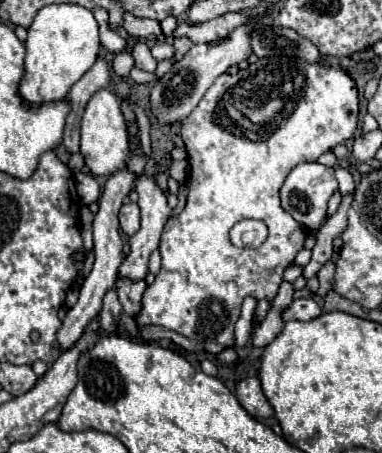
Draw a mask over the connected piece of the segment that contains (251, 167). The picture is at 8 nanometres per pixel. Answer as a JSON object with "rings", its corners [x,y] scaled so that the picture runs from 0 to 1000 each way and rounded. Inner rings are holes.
{"rings":[[[691,126],[691,130],[675,130],[670,139],[649,143],[649,152],[639,157],[623,157],[618,166],[576,166],[560,188],[539,201],[539,210],[529,214],[529,223],[518,227],[518,236],[503,245],[503,254],[476,272],[476,307],[482,307],[482,320],[487,320],[487,333],[492,333],[492,360],[497,360],[497,382],[492,382],[492,444],[487,444],[487,457],[476,461],[476,470],[466,479],[445,479],[435,501],[429,501],[429,514],[424,514],[424,528],[419,528],[419,563],[424,563],[424,594],[408,611],[408,620],[382,638],[377,656],[372,656],[372,687],[361,691],[356,700],[356,713],[361,713],[361,726],[366,726],[366,740],[377,753],[419,753],[424,744],[455,753],[461,762],[482,766],[487,775],[539,775],[550,784],[565,784],[576,779],[581,770],[592,766],[607,766],[613,762],[613,713],[628,695],[628,678],[634,678],[634,664],[639,656],[665,656],[665,660],[696,660],[696,664],[712,664],[728,647],[728,634],[738,625],[738,603],[743,594],[770,576],[770,563],[796,545],[796,528],[801,528],[801,506],[775,492],[759,475],[749,475],[749,466],[738,466],[733,457],[733,435],[728,435],[728,422],[733,422],[733,408],[743,404],[749,386],[780,364],[780,360],[801,360],[801,355],[827,355],[843,338],[864,333],[869,325],[901,316],[906,307],[921,307],[927,294],[932,294],[932,272],[937,272],[937,196],[932,196],[932,183],[927,174],[911,166],[906,152],[895,152],[890,143],[843,143],[843,139],[801,139],[796,130],[780,130],[780,126]],[[634,483],[681,483],[702,497],[702,528],[670,545],[670,550],[649,550],[649,545],[613,545],[602,536],[602,506],[634,488]]]}

